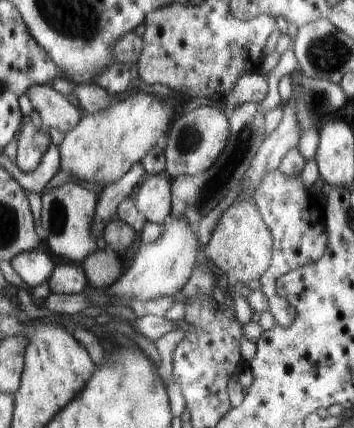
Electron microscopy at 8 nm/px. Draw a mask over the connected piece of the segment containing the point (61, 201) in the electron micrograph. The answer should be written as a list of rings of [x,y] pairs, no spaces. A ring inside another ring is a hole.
[[[64,181],[62,185],[42,193],[42,209],[40,223],[42,232],[46,234],[45,243],[50,253],[56,253],[58,257],[64,257],[76,265],[96,251],[96,239],[92,234],[93,219],[97,206],[96,197],[90,190],[86,191],[81,183]]]

